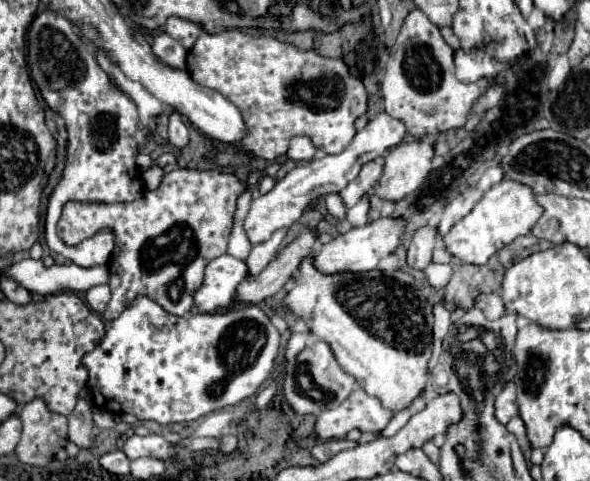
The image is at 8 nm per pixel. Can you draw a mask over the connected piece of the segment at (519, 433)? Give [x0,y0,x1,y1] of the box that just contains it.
[505,415,525,439]

